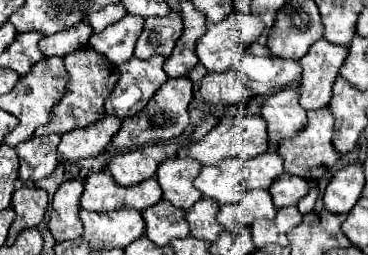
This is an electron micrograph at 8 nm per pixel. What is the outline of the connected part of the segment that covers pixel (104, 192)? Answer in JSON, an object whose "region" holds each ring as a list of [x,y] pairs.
{"region":[[[104,169],[92,173],[84,181],[84,193],[80,205],[88,211],[114,211],[118,207],[134,207],[138,211],[144,211],[154,203],[158,203],[160,199],[162,199],[162,189],[154,177],[136,183],[134,187],[122,187]]]}

